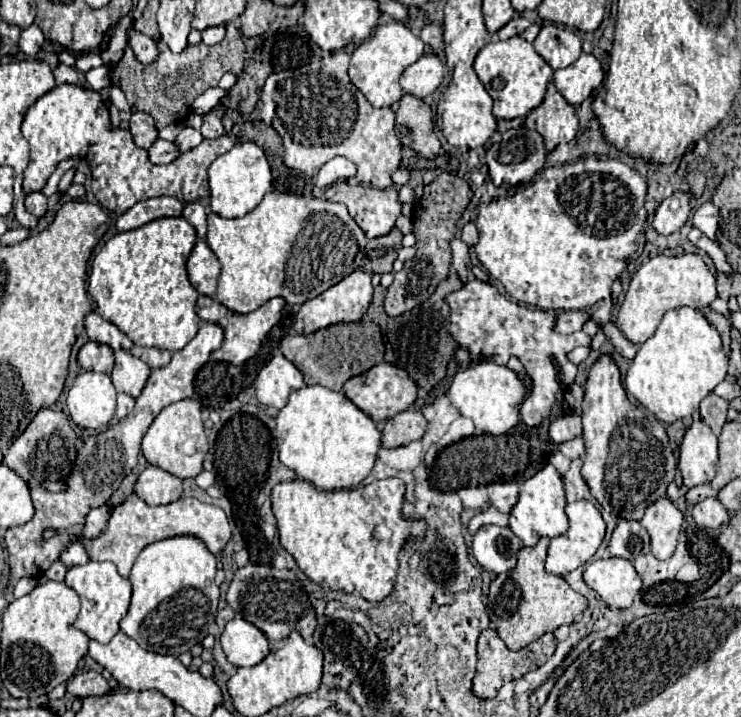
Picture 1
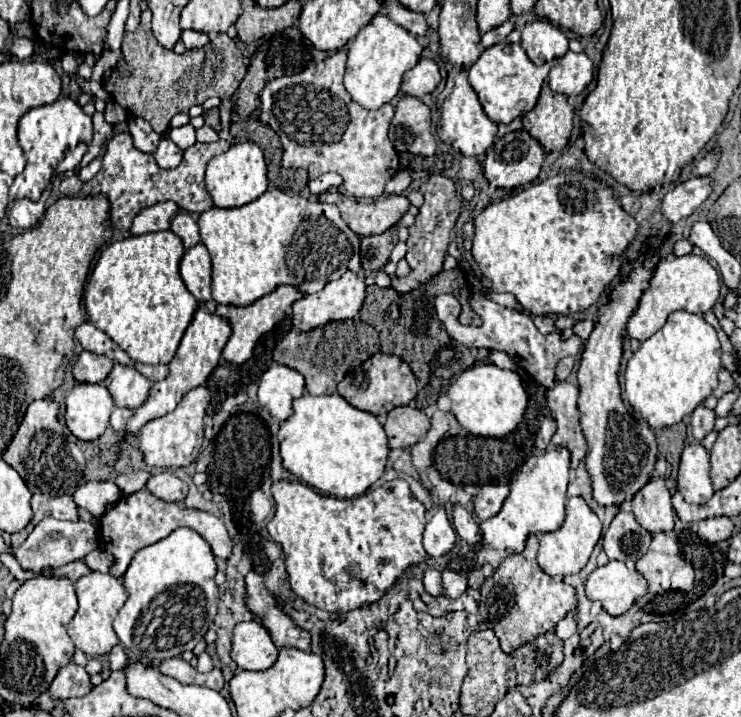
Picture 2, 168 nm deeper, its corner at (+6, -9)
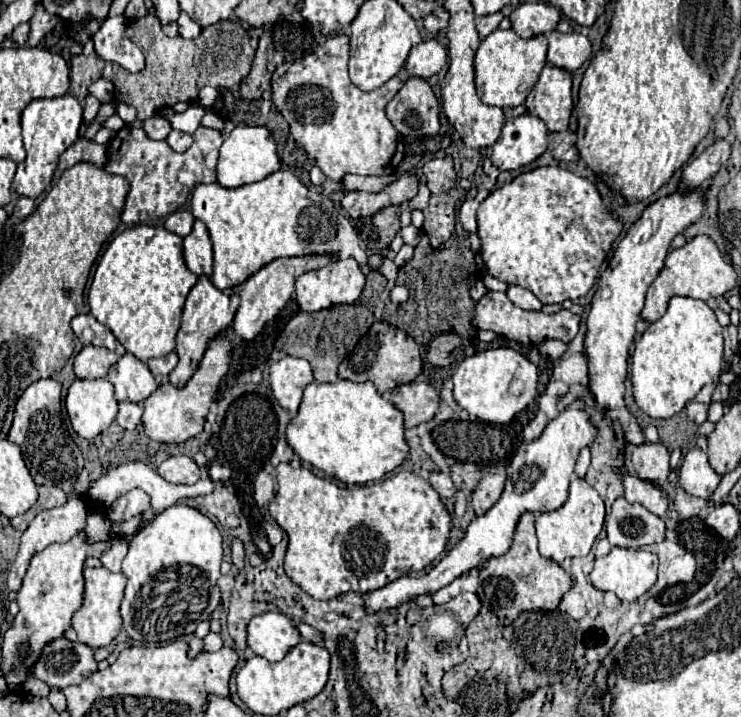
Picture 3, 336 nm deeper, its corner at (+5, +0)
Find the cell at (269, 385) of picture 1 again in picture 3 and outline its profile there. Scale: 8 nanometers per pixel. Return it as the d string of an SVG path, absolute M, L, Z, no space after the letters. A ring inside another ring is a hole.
M287 355L281 361L273 363L269 369L269 385L273 389L273 395L279 401L279 405L287 409L291 415L297 415L303 389L311 381L313 373L305 359Z

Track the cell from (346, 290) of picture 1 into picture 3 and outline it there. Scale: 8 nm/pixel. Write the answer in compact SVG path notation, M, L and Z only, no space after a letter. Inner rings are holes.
M353 257L343 259L343 261L333 261L329 265L325 265L319 271L309 271L305 275L301 275L295 281L295 295L297 295L297 303L303 311L311 313L311 311L321 311L321 309L329 309L333 305L343 305L343 303L355 303L363 291L365 285L365 275L361 273L357 261Z

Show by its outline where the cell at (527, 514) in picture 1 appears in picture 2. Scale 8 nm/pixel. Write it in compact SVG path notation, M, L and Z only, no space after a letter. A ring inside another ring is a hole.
M548 446L542 456L530 456L522 464L520 472L510 482L510 494L504 500L502 510L496 516L480 522L480 538L482 538L482 544L478 544L472 550L474 552L474 558L472 558L472 566L474 568L482 568L484 564L490 564L492 568L498 568L508 556L518 554L518 552L524 550L524 542L526 542L528 534L554 532L554 530L558 530L562 526L562 522L564 522L566 486L568 486L568 468L570 468L570 452L564 446Z

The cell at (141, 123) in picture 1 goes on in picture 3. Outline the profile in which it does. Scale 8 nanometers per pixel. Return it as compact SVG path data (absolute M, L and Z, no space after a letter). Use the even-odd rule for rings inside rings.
M155 115L153 119L145 119L143 121L143 131L151 137L151 139L165 139L171 131L167 119L163 119L161 115Z

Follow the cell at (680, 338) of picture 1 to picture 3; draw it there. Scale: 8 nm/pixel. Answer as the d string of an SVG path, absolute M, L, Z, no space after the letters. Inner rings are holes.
M673 297L665 315L651 323L635 343L631 357L631 383L637 405L655 419L677 415L695 395L721 375L723 337L715 313L705 301Z

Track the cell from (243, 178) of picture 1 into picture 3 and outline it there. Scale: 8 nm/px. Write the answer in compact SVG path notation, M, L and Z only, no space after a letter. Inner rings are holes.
M235 127L223 141L217 159L217 183L227 189L243 187L249 183L263 181L267 175L279 169L277 147L271 133L265 127Z

